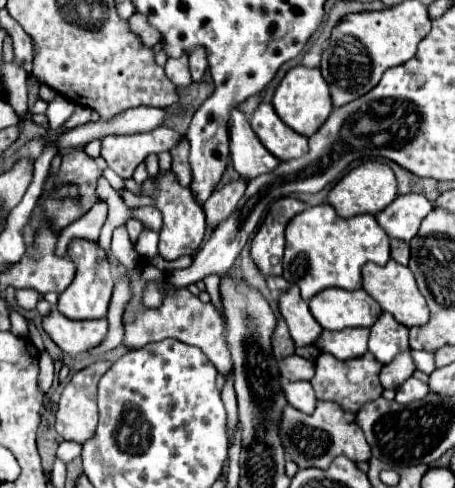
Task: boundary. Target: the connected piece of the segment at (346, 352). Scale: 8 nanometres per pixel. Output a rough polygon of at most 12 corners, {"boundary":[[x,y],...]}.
{"boundary":[[369,328],[323,330],[315,346],[351,360],[367,352]]}

